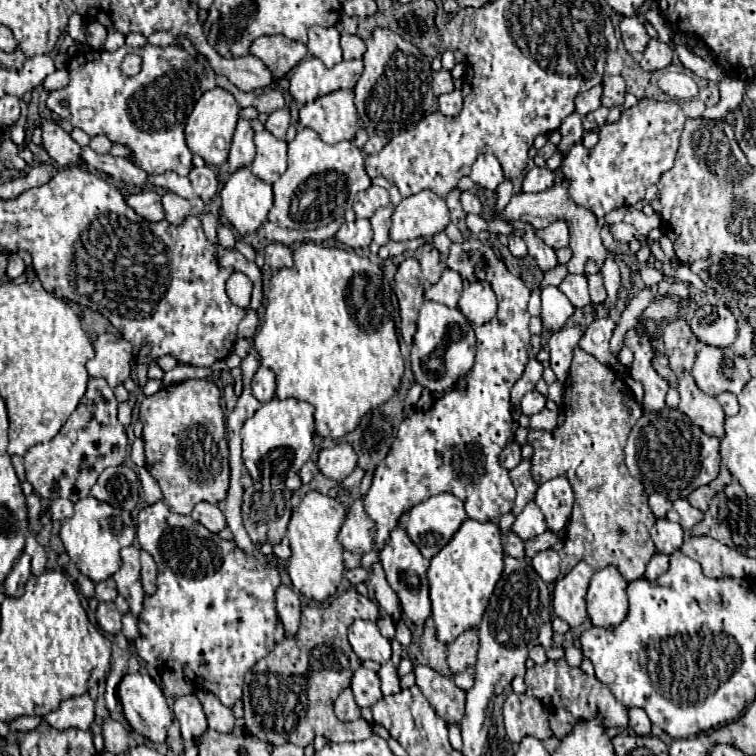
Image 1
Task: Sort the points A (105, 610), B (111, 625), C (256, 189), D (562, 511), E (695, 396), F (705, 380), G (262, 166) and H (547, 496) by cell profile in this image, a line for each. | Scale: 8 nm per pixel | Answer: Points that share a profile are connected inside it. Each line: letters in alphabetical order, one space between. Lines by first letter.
A B
C
D H
E
F
G

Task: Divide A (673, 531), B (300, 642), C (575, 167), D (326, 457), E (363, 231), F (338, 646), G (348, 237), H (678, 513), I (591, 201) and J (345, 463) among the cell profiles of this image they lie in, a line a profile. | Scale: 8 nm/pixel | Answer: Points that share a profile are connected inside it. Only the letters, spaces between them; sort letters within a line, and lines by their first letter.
A
B F
C I
D J
E G
H

